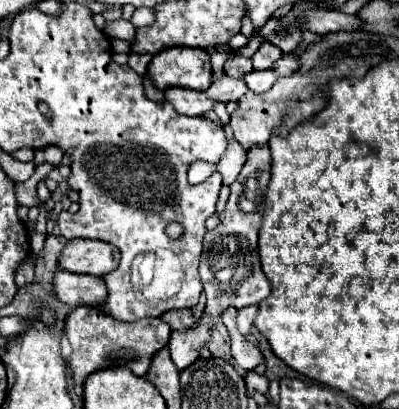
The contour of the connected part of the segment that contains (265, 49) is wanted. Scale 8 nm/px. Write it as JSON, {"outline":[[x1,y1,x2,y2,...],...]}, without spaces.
{"outline":[[264,42,258,52,252,56,252,62,254,62,254,70,268,70,272,68,272,64,282,56,282,50,278,50,278,46,270,44,270,42]]}

